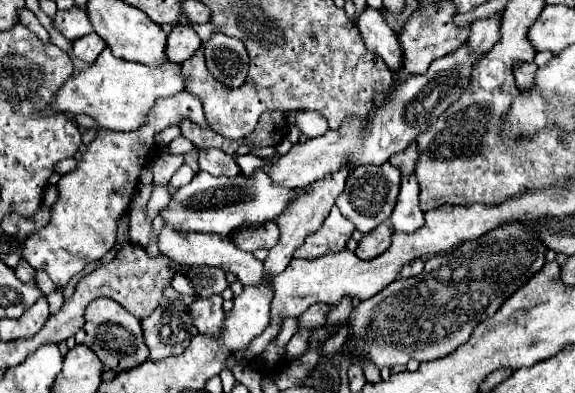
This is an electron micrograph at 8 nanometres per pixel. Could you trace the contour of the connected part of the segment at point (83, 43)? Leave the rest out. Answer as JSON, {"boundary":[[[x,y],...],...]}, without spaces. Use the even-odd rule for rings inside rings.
{"boundary":[[[92,32],[92,34],[84,36],[84,38],[78,38],[78,40],[74,42],[72,52],[74,52],[74,56],[78,56],[82,62],[94,64],[96,58],[100,56],[100,52],[102,52],[104,48],[106,48],[106,46],[104,46],[104,40],[102,40],[98,34]]]}

